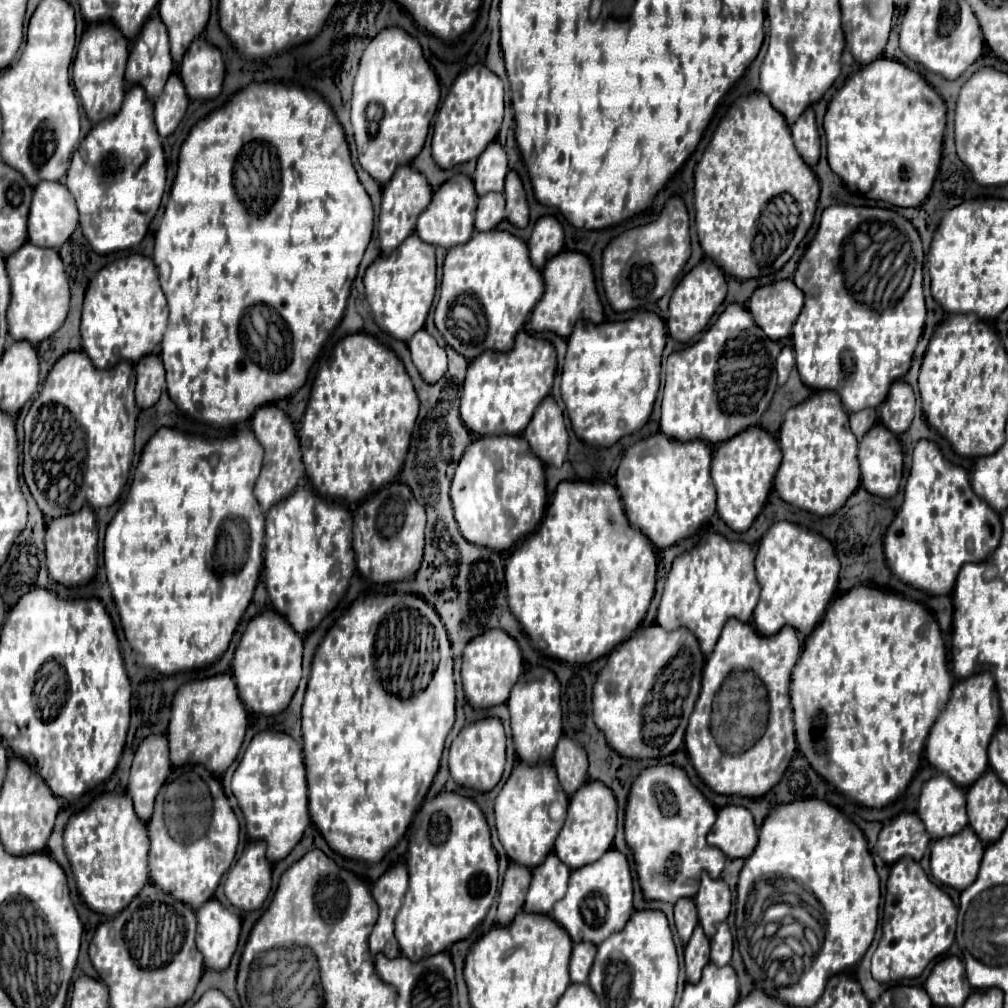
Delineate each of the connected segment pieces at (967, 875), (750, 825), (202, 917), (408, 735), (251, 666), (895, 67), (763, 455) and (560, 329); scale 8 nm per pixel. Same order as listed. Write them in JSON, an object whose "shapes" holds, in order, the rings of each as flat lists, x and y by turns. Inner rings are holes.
{"shapes":[[[965,826,961,832,931,844,931,874,941,884,963,890,977,878,983,850,979,836]],[[745,806,719,808,717,822,707,834,709,844,721,848,727,858,747,858,757,846,757,828]],[[211,898,196,911,197,948,205,956,205,966,223,970,237,948,241,932,241,918]],[[371,592,359,596,347,612,329,628,321,640,303,702,303,756,309,784,311,820,327,840,327,844,345,858,379,862,405,834,413,814,421,806,433,776,439,768,445,738,455,722,455,680,451,644,443,632,441,618,425,598,413,592],[393,610,417,610,431,624,437,624,437,642,441,644,441,662,433,672,425,690,409,700,386,692,373,668,373,640,383,618]],[[267,608,265,612,253,616,235,648,233,656,233,676,239,688,239,696,249,712,273,716,287,708,299,680,301,680,301,654,303,636,293,630,293,626,275,612]],[[877,58,861,66,831,98,825,114,827,160,831,170,851,188,863,192,867,198,885,200,893,206,919,206,929,194,943,146,947,106,943,98,925,82,925,78,891,58]],[[761,426,745,428,733,436,733,440,725,440,725,444,717,446,717,452,713,452,711,480,717,490,717,512,731,530,745,532,761,512,771,492,773,476,781,464,781,458,783,454,779,442]],[[573,250,559,252,545,264,543,278,545,278,545,294,541,296,541,300,537,302,537,306,531,314,531,326,535,332,553,330,559,336,567,338,569,332,573,330,573,324,579,318,591,320,595,324,603,322,603,306,601,306,597,290,595,290,591,262,583,252,573,252]]]}

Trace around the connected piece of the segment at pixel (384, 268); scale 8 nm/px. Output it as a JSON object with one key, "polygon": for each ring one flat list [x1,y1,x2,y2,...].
{"polygon":[[417,234,407,236,397,250,387,256,379,256,367,268,363,284,375,322,397,340,407,342,413,332,423,328,427,312,435,298,435,246,423,242]]}

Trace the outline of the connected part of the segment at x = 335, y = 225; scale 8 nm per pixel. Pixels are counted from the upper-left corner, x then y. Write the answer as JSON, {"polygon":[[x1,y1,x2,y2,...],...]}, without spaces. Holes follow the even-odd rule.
{"polygon":[[251,82,247,88,235,92,221,108,201,118,191,128,179,150,177,176,171,186,171,196,161,218,161,226,155,234,153,248,153,260,169,304,169,326,161,342,161,360,167,370,167,390,171,400,197,420,217,426,231,426,251,418,255,408,279,402,281,398,287,398,299,390,305,384,307,372,313,366,321,346,343,318,351,284,369,244,371,230,373,206,369,194,365,192,353,168,343,126,319,92,305,90,301,86,287,86,283,82],[253,206,259,208,259,212,249,212],[257,324,267,328,263,336,259,336,261,330]]}

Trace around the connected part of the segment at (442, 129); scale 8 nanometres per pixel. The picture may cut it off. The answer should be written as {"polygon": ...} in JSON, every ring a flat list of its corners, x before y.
{"polygon":[[475,64,461,72,453,82,443,106,437,112,433,126,433,160,441,168,453,168,455,164,475,160,489,142,495,140,503,122,503,84,497,74,487,66]]}

